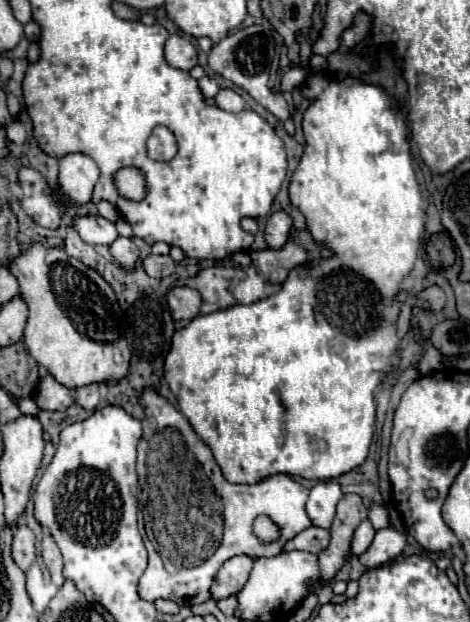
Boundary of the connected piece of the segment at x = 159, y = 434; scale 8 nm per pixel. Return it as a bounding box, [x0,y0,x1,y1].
[139,388,311,606]

